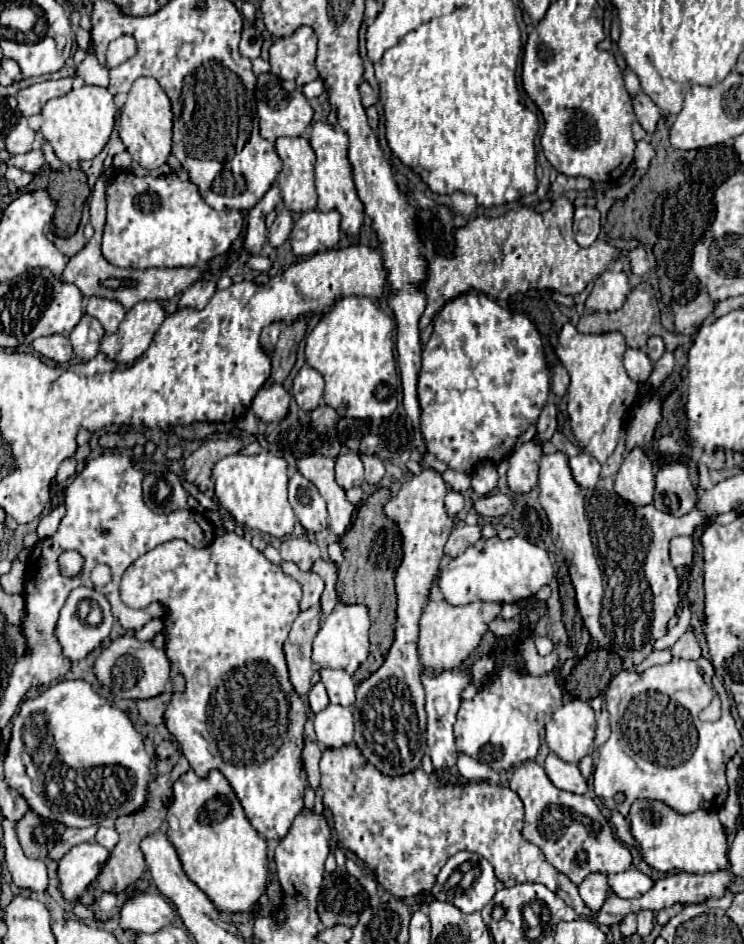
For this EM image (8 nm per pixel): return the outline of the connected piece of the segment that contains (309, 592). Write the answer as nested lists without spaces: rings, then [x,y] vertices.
[[[282,562],[282,568],[284,568],[286,574],[292,574],[302,584],[302,590],[304,590],[304,596],[302,596],[302,602],[300,602],[302,610],[320,604],[320,596],[322,596],[322,590],[324,590],[324,580],[318,574],[314,574],[312,570],[302,572],[292,562]]]

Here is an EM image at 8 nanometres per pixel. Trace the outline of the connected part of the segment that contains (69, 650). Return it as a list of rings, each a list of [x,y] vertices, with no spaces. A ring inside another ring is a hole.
[[[94,588],[72,590],[72,594],[68,596],[68,600],[66,600],[66,604],[60,612],[58,628],[56,628],[56,634],[58,634],[58,640],[62,644],[64,656],[70,658],[70,660],[86,658],[92,650],[100,648],[100,644],[108,638],[113,623],[114,617],[110,614],[110,604],[100,592],[96,592]],[[84,598],[94,600],[102,610],[104,620],[98,626],[88,626],[84,622],[80,622],[78,604]]]

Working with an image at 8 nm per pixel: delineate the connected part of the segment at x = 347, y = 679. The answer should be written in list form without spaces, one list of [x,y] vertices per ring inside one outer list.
[[[320,670],[322,682],[326,684],[328,698],[332,704],[340,706],[350,706],[354,702],[354,692],[356,684],[350,674],[344,674],[344,670]]]

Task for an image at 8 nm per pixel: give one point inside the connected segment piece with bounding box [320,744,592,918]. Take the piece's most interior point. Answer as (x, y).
(405, 829)

